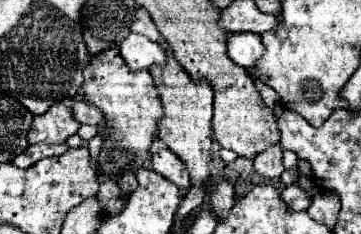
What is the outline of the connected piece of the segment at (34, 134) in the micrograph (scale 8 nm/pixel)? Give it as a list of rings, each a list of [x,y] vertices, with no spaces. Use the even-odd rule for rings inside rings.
[[[55,103],[47,113],[33,119],[27,139],[29,143],[65,143],[77,129],[79,123],[71,117],[71,109],[63,103]]]

